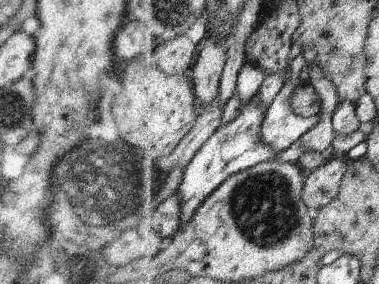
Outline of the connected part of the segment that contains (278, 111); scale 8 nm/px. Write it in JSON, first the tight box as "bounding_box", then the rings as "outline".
{"bounding_box":[263,54,320,152],"outline":[[[303,54],[291,60],[291,78],[270,105],[267,119],[263,123],[263,141],[273,145],[278,152],[288,150],[299,137],[311,131],[316,121],[320,121],[320,118],[301,117],[293,111],[293,90],[303,83],[302,76],[307,65],[307,55]]]}

